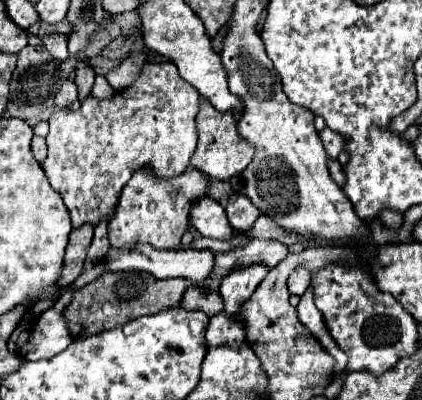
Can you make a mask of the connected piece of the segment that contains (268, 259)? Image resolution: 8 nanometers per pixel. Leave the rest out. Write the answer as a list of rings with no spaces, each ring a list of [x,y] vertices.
[[[252,239],[246,247],[238,247],[238,249],[230,249],[226,253],[216,251],[216,271],[212,275],[212,279],[222,279],[224,275],[228,275],[236,265],[250,265],[250,263],[266,263],[268,269],[276,267],[284,257],[288,255],[288,247],[282,245],[280,241],[272,241],[272,239]]]

